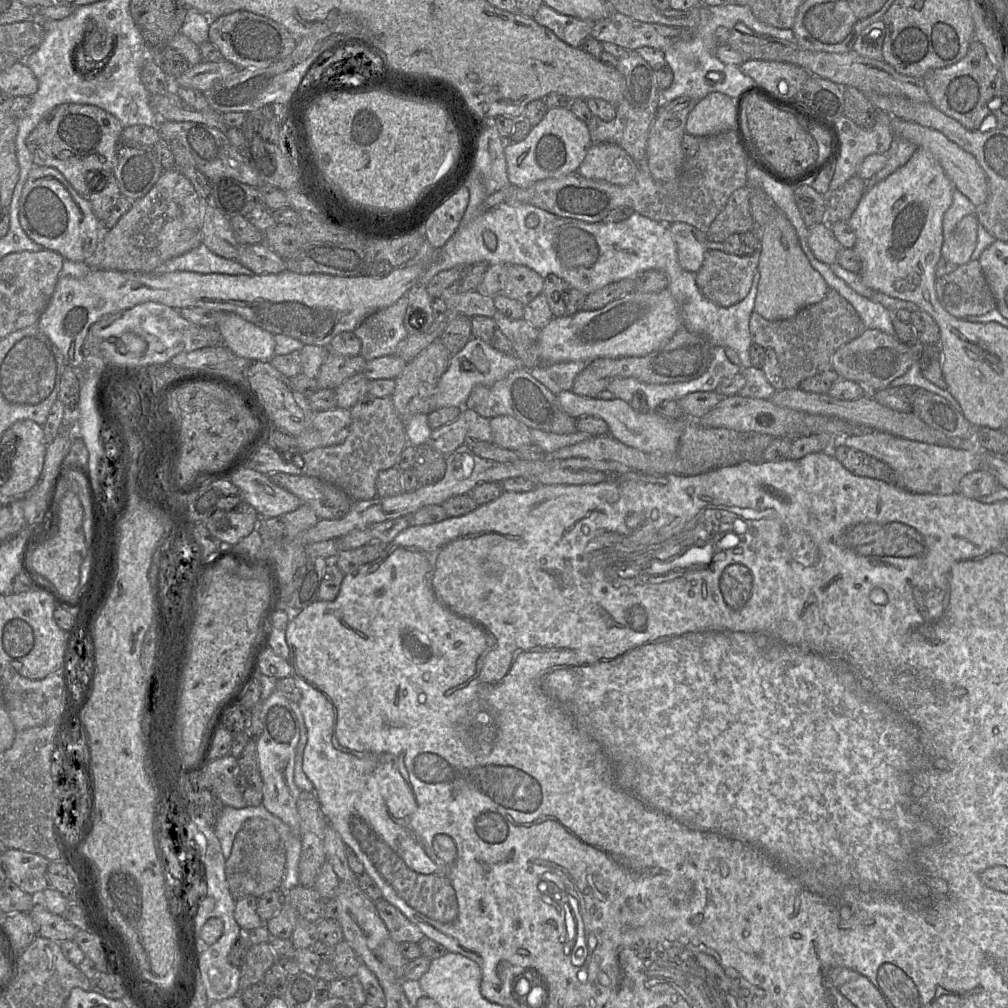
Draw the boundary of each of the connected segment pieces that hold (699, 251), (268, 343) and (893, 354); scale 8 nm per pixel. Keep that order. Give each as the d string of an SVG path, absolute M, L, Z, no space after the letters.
M683 222L672 223L668 225L668 229L676 243L681 268L697 273L708 251L705 233Z
M232 312L221 314L217 329L222 343L248 360L269 361L275 355L274 334Z
M866 329L862 335L839 348L832 357L831 369L840 378L854 381L862 385L870 392L877 392L890 386L891 382L905 374L915 361L918 360L920 347L923 344L913 346L901 342L896 336L888 335L878 329Z

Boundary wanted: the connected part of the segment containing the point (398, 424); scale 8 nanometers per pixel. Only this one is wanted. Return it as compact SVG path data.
M366 394L350 408L350 413L352 423L342 443L298 453L301 455L296 455L291 462L302 468L302 475L319 478L341 488L354 502L370 500L377 496L379 472L394 467L408 444L405 425L391 397Z

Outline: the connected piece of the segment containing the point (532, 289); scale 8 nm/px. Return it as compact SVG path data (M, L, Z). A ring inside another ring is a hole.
M511 265L502 293L523 305L543 292L544 278L533 269L523 265Z

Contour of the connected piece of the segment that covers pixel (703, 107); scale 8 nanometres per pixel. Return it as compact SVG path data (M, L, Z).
M712 92L698 101L689 113L685 133L705 138L733 129L735 124L735 99Z

